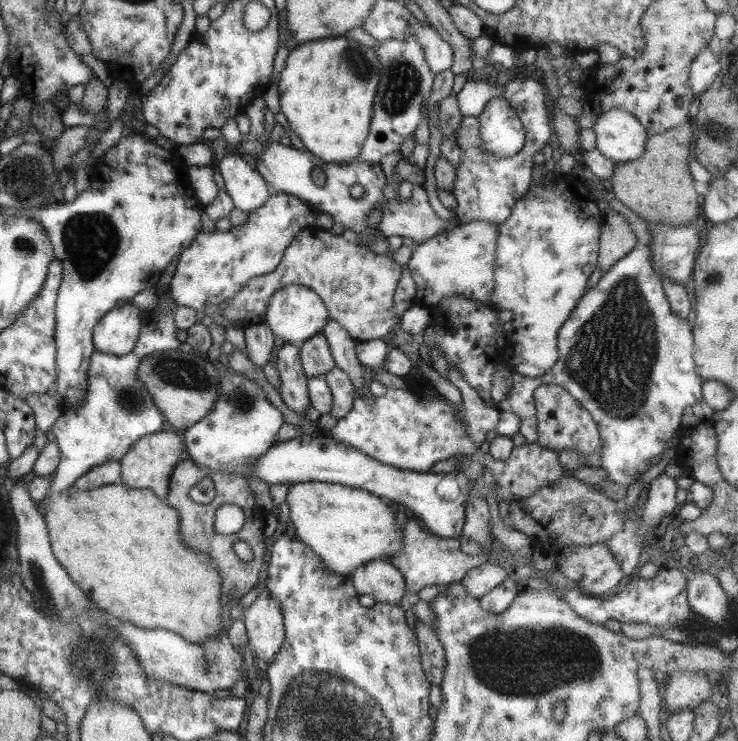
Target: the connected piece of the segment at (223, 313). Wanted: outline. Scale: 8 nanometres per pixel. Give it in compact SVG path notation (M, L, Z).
M312 225L299 231L289 246L285 247L283 256L275 270L252 278L237 291L236 296L231 298L224 308L214 309L211 312L212 315L222 317L225 325L233 325L241 332L248 326L264 322L265 308L267 308L269 297L276 290L287 285L301 285L317 294L325 305L331 320L340 324L341 328L344 328L345 332L356 342L385 340L389 348L396 347L392 343L393 326L398 321L395 320L395 314L393 314L391 298L395 294L400 274L401 265L393 262L389 257L375 254L358 241L347 241L341 235L332 234L329 230L319 229Z

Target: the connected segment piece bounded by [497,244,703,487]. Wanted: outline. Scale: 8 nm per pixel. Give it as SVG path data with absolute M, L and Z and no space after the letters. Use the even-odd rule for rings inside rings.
M636 244L623 258L614 262L593 287L587 288L574 306L569 319L557 331L557 362L543 376L537 378L512 373L509 376L511 388L497 406L498 410L511 411L520 416L518 432L527 443L533 443L537 424L534 390L543 384L560 386L591 415L602 444L600 468L606 472L606 478L611 484L624 487L639 482L642 474L648 470L651 458L660 456L664 452L666 441L682 431L679 422L683 408L702 400L703 380L695 370L694 346L689 325L687 320L672 314L662 287L661 275L653 268L651 255L647 246ZM597 362L599 368L605 366L605 376L601 374L599 380Z

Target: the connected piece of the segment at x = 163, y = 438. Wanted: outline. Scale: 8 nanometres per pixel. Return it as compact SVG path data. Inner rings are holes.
M157 431L135 441L120 458L120 482L132 489L149 489L158 498L165 500L170 474L183 454L184 444L179 432Z

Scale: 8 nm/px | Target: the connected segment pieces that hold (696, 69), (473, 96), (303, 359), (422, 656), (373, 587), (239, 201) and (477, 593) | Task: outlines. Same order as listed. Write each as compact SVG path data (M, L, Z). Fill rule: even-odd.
M709 46L703 48L689 66L688 85L693 93L704 91L717 84L720 74L718 58L713 56Z
M469 80L455 96L455 102L457 102L457 108L459 108L461 116L478 117L487 105L487 102L497 98L497 94L499 94L499 90L493 88L484 80L480 82Z
M315 333L300 345L300 363L308 378L324 375L336 367L322 333Z
M419 619L415 621L415 638L418 642L419 659L430 685L439 685L442 681L445 658L443 648L436 634L426 627Z
M387 561L367 562L350 574L357 595L368 594L377 603L397 605L405 592L405 580L400 570Z
M224 156L215 170L223 177L232 205L243 212L259 208L272 193L265 180L241 157Z
M490 560L469 570L459 584L463 586L463 590L469 596L479 598L513 575L515 574L509 571L507 567Z

